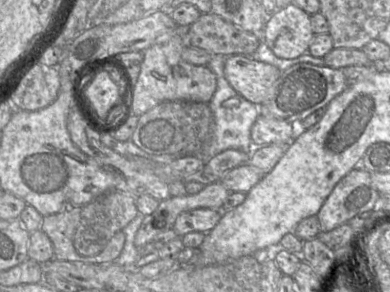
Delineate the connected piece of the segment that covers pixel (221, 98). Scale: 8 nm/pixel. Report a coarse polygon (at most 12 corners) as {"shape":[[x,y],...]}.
{"shape":[[223,55],[207,64],[217,79],[208,103],[213,129],[204,162],[228,149],[253,151],[251,128],[260,108],[224,77]]}

